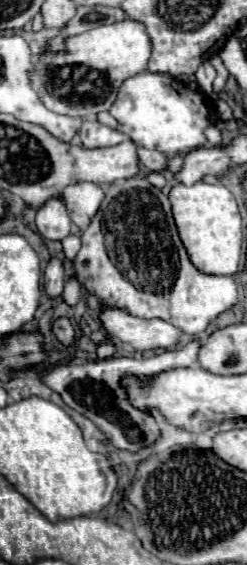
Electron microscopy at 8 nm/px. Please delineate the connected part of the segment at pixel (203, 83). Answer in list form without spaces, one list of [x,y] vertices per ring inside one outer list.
[[[205,61],[199,69],[197,69],[197,73],[195,73],[195,77],[197,77],[197,83],[199,83],[199,89],[203,91],[203,93],[211,93],[213,91],[213,79],[215,79],[215,69],[211,67],[211,63],[209,61]]]

